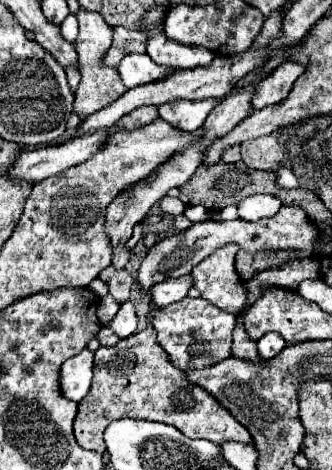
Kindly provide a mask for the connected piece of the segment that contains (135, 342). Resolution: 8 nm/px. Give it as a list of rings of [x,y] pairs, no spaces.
[[[147,326],[145,330],[139,330],[139,334],[119,340],[115,346],[101,346],[95,352],[95,376],[91,382],[91,390],[79,402],[73,424],[77,444],[85,450],[95,450],[103,454],[103,432],[111,420],[119,418],[171,424],[189,438],[205,438],[217,444],[225,444],[229,440],[253,444],[251,434],[229,414],[229,410],[225,410],[201,386],[189,382],[187,374],[169,362],[167,352],[157,344],[155,338],[157,334],[153,332],[153,326]]]

